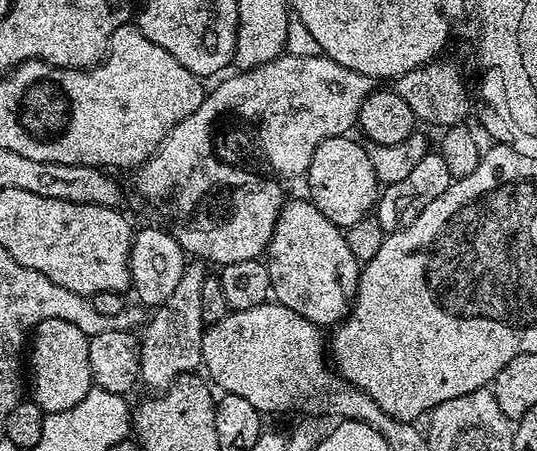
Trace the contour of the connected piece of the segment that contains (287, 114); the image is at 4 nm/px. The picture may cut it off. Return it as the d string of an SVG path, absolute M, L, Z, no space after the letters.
M289 54L278 56L259 68L238 70L227 80L222 80L214 89L207 91L202 97L200 106L188 114L188 118L181 120L162 140L162 144L155 150L154 155L144 163L138 165L133 173L134 184L142 191L142 196L150 206L160 202L171 205L180 212L193 212L206 195L213 193L214 180L222 180L224 173L218 169L218 164L210 160L210 140L206 136L210 132L210 120L218 116L218 112L226 112L226 108L234 108L234 112L246 112L250 120L258 120L258 128L262 128L262 140L266 140L266 152L270 152L270 160L274 160L274 168L285 174L287 178L305 177L312 162L312 154L320 142L328 138L345 136L358 123L360 108L375 91L376 82L370 76L359 72L349 72L340 62L328 59L327 56L313 56L312 58L296 58Z

